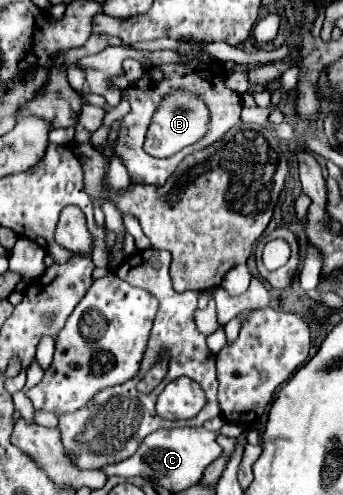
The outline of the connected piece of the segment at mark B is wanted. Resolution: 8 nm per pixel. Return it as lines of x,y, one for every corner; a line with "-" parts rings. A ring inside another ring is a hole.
176,90
170,96
166,96
160,104
160,108
156,110
152,124
148,128
146,134
146,142
144,142
144,150
152,156
172,156
178,150
182,150
184,146
190,146
192,142
200,140
206,132
206,124
208,124
208,108
204,106
204,102
194,96
192,92
184,92
184,90

